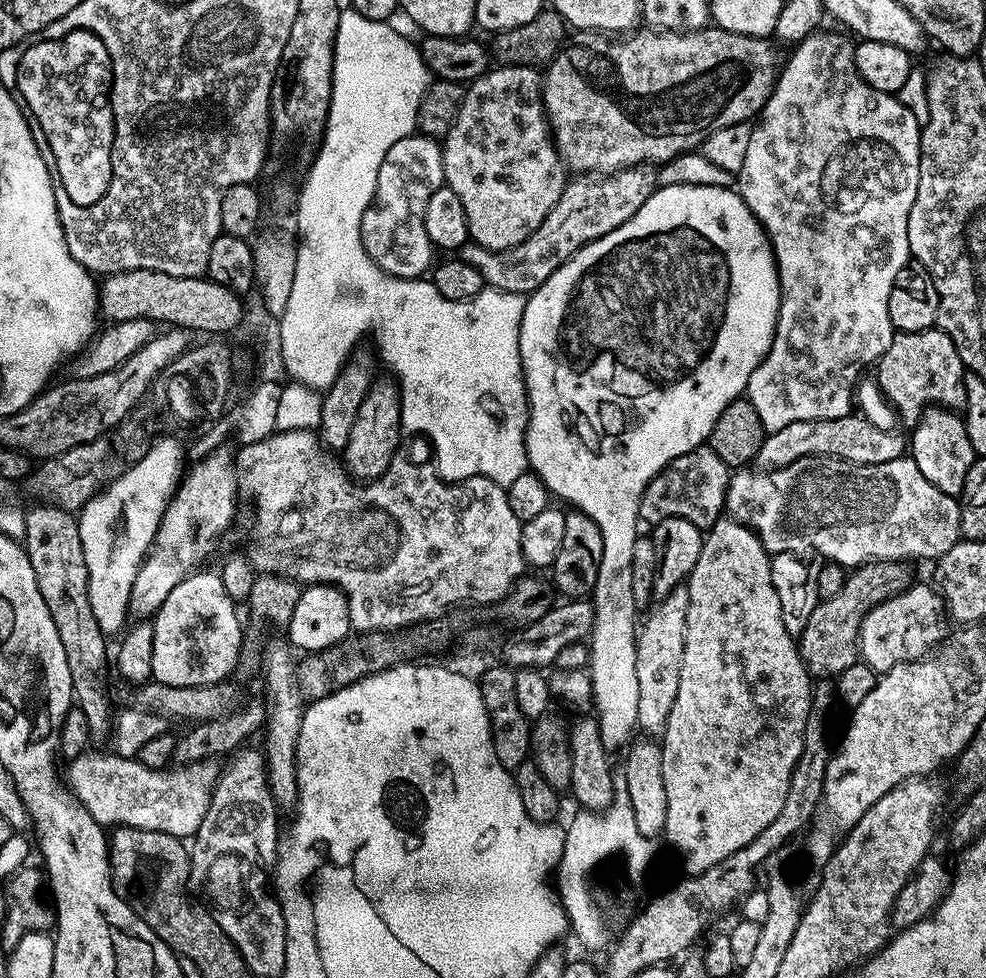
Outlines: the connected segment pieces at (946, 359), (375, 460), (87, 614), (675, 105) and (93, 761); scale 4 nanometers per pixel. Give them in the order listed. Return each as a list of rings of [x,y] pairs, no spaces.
[[[940,327],[927,328],[917,332],[896,332],[890,346],[874,365],[876,380],[880,383],[880,392],[892,403],[894,411],[907,426],[915,426],[922,418],[925,410],[939,406],[949,410],[963,409],[966,402],[966,386],[964,385],[965,367],[952,339]]]
[[[377,379],[368,387],[362,406],[358,406],[358,418],[350,426],[350,438],[342,449],[342,463],[349,476],[360,482],[378,480],[380,475],[397,459],[396,447],[400,444],[400,386],[395,379]]]
[[[36,504],[24,514],[23,547],[34,569],[38,590],[49,607],[54,626],[62,641],[70,667],[72,691],[75,707],[86,714],[86,722],[92,731],[92,740],[98,742],[112,730],[114,707],[108,701],[104,686],[106,666],[106,636],[98,626],[97,618],[90,607],[89,572],[86,570],[85,554],[82,553],[81,525],[71,512],[56,505]]]
[[[719,26],[700,28],[697,32],[661,32],[659,30],[632,30],[623,38],[613,38],[599,31],[575,33],[570,42],[556,53],[556,56],[547,65],[542,76],[542,95],[544,98],[544,111],[552,130],[552,139],[556,142],[556,151],[564,162],[565,169],[576,171],[576,174],[611,174],[620,172],[624,168],[633,168],[639,164],[663,166],[675,156],[684,152],[699,149],[710,134],[723,128],[735,128],[759,117],[764,103],[770,98],[772,88],[776,84],[778,75],[778,60],[776,64],[777,45],[771,39],[762,36],[747,36],[731,32]]]
[[[89,750],[66,764],[68,787],[99,824],[158,830],[181,838],[195,836],[202,818],[206,818],[206,810],[210,810],[210,800],[222,773],[216,760],[185,764],[172,772],[147,768],[138,758],[105,752]]]

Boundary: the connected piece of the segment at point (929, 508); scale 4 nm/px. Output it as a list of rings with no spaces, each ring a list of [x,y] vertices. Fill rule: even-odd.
[[[807,456],[798,458],[785,468],[773,468],[771,470],[736,470],[731,473],[728,482],[728,493],[724,503],[727,515],[739,524],[746,525],[756,533],[757,538],[762,542],[764,549],[770,553],[795,552],[797,554],[808,554],[804,552],[817,552],[825,556],[825,561],[833,564],[841,564],[845,569],[855,570],[861,564],[875,564],[878,560],[899,560],[901,562],[913,562],[912,560],[939,561],[940,557],[946,554],[956,544],[959,544],[962,537],[960,534],[960,502],[959,499],[950,494],[942,494],[938,486],[926,482],[922,470],[918,470],[916,463],[911,458],[901,458],[890,462],[878,462],[877,464],[851,464],[845,460],[839,460],[833,456]]]

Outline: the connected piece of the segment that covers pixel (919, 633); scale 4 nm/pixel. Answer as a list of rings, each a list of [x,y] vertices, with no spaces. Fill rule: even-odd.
[[[919,582],[913,583],[905,592],[874,606],[866,618],[862,618],[858,656],[877,674],[894,670],[894,666],[911,660],[923,660],[929,655],[928,647],[940,636],[940,615],[943,617],[946,612],[941,593],[932,588]]]

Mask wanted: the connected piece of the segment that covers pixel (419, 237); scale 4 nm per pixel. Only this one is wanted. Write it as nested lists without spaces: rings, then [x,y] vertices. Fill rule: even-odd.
[[[413,134],[386,150],[386,158],[378,166],[374,198],[362,214],[362,246],[382,271],[402,280],[415,280],[433,267],[434,246],[426,234],[426,202],[434,190],[443,187],[444,150],[433,137]]]

